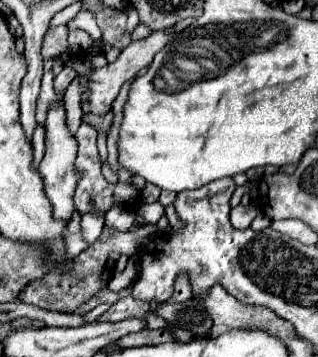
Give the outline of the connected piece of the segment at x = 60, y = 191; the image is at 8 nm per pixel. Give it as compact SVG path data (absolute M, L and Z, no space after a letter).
M62 70L56 78L54 78L54 92L56 92L56 102L50 104L48 108L48 116L46 116L46 152L44 158L38 166L42 178L44 178L44 192L48 196L48 200L54 206L54 216L56 218L64 218L70 220L74 208L72 202L72 194L76 188L76 174L74 174L74 160L76 160L76 152L78 152L78 142L76 138L70 134L68 126L66 126L66 112L64 112L64 92L68 88L68 84L76 78L78 74L74 70Z

